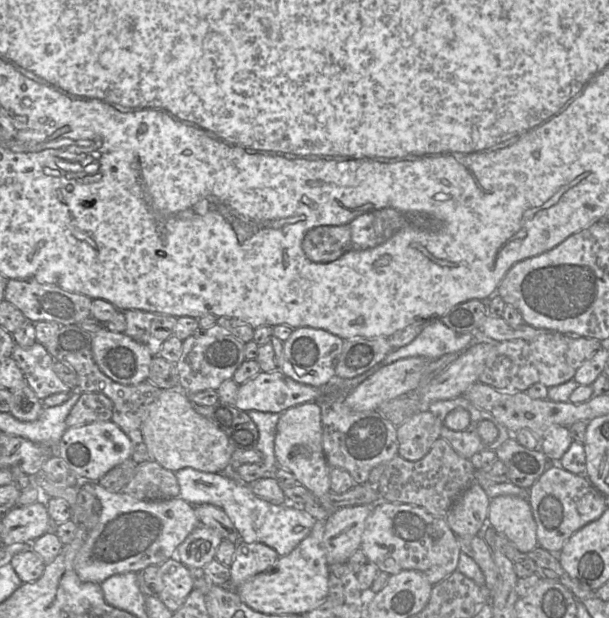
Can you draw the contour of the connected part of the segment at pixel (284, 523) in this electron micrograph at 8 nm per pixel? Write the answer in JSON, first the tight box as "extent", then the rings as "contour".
{"extent":[175,468,316,556],"contour":[[[183,468],[175,472],[180,486],[178,497],[193,506],[211,504],[223,509],[232,520],[241,540],[247,543],[259,542],[273,548],[279,556],[288,555],[311,531],[316,519],[301,506],[274,505],[256,496],[249,487],[222,476],[193,468]]]}

